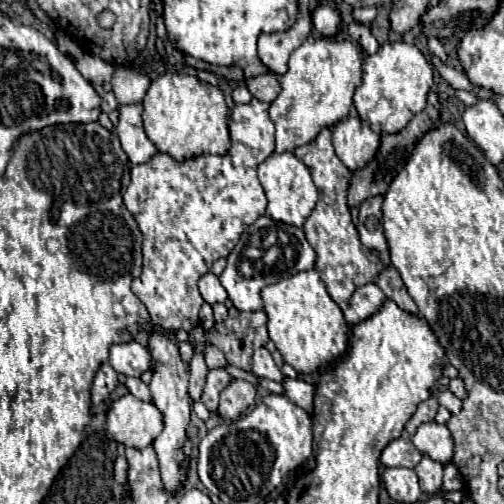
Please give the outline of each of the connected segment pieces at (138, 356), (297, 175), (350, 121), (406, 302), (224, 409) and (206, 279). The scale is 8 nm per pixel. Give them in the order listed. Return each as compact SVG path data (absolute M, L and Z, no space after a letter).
M138 342L114 344L110 348L110 364L118 374L140 378L142 372L150 370L150 352Z
M274 152L258 166L258 178L268 198L266 214L272 220L292 224L292 226L302 226L318 200L318 192L312 182L310 170L292 152L284 152L284 154Z
M348 116L330 130L336 156L348 170L362 168L362 164L366 164L366 160L378 150L378 134L358 116Z
M386 266L386 268L378 274L376 286L378 286L388 298L392 298L402 310L418 314L418 308L416 308L414 300L410 298L408 290L406 290L406 286L404 286L404 282L402 282L402 278L400 278L400 274L398 274L398 270L396 270L394 266Z
M234 378L222 392L220 392L220 408L218 414L224 420L236 420L248 406L256 400L254 384L246 380Z
M208 272L206 276L202 276L202 280L198 282L198 288L200 288L200 294L202 294L204 302L208 302L212 306L218 304L218 302L226 302L228 300L226 290L222 288L220 280L212 272Z

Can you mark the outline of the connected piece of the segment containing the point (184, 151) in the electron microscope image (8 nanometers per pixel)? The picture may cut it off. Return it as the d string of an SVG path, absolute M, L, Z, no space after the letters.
M166 70L152 80L144 96L144 130L160 152L170 154L176 160L184 160L198 154L226 154L230 148L228 136L228 106L220 88L200 80L194 74L182 74Z

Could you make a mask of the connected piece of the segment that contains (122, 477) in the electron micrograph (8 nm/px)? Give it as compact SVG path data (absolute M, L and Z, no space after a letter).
M118 456L116 462L114 462L114 480L116 480L116 484L126 482L126 472L128 472L128 460L124 456Z

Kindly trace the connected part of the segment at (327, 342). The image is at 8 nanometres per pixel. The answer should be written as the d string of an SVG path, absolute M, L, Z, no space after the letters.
M306 270L260 290L264 312L268 314L268 334L284 362L300 374L310 374L318 366L340 358L348 344L348 324L340 306L330 298L318 272Z

